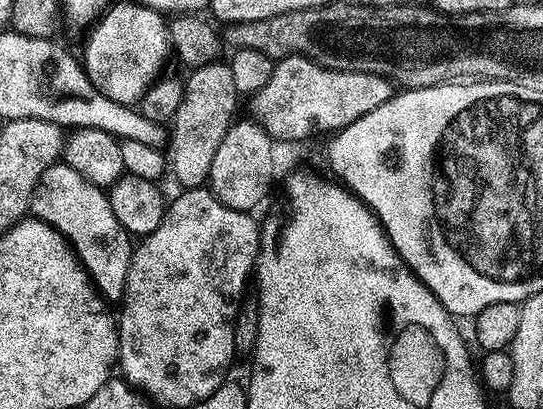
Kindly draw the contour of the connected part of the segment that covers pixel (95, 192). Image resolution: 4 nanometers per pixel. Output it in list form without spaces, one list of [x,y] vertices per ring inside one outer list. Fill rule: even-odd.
[[[65,161],[50,164],[40,177],[30,199],[29,214],[52,225],[74,248],[78,259],[86,267],[98,294],[107,301],[121,300],[126,291],[128,265],[134,256],[135,244],[129,231],[123,231],[116,213],[112,213],[110,196],[101,187],[95,187]]]

